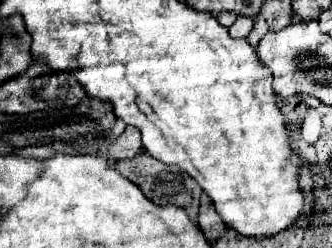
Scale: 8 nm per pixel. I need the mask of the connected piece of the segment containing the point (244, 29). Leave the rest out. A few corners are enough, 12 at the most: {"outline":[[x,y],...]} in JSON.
{"outline":[[237,18],[229,28],[233,38],[245,38],[253,30],[251,18]]}

